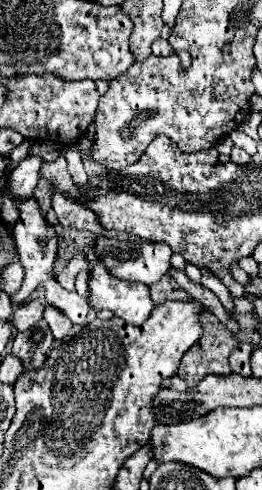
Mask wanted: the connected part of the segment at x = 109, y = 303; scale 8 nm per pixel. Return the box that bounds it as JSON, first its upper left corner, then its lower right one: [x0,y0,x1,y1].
[88,261,154,325]

